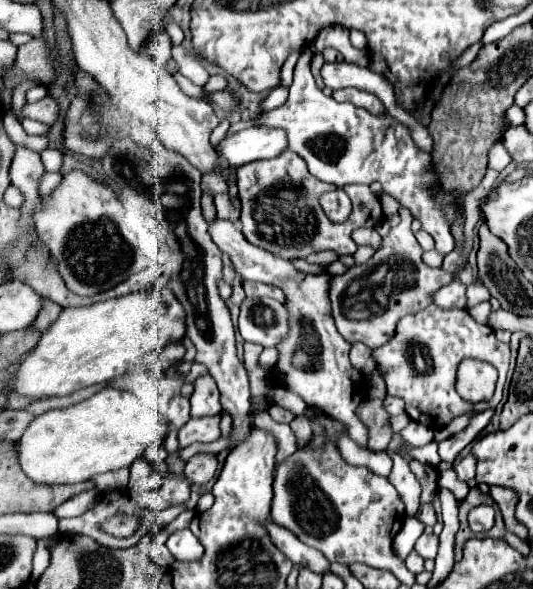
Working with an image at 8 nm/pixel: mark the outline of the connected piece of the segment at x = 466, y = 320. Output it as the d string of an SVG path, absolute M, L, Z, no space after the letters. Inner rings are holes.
M435 305L415 313L407 315L397 323L395 337L383 345L373 349L373 359L377 367L381 369L383 381L387 385L387 395L397 395L405 399L405 411L407 415L423 423L431 429L445 427L453 417L465 413L465 411L483 411L483 409L495 409L501 401L505 375L509 367L509 345L497 341L495 331L487 325L477 323L465 309L439 309ZM463 359L479 359L491 363L499 371L499 381L495 395L489 401L471 403L465 401L455 391L455 375L459 369L459 363Z

